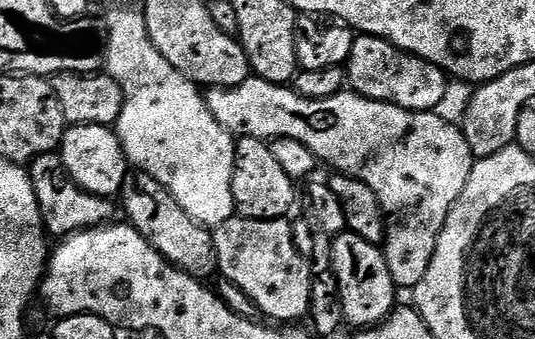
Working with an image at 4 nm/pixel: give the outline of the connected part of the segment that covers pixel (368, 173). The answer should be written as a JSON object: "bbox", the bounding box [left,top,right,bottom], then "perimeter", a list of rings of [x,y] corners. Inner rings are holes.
{"bbox":[205,77,476,289],"perimeter":[[[248,77],[236,87],[212,87],[205,95],[213,117],[236,137],[253,137],[270,141],[292,139],[301,141],[305,149],[315,154],[320,164],[328,163],[338,174],[361,181],[377,193],[384,215],[387,217],[387,237],[382,244],[383,256],[387,259],[389,273],[396,288],[414,289],[425,277],[429,261],[437,249],[437,241],[461,189],[469,181],[476,158],[465,141],[462,126],[442,119],[435,111],[410,111],[392,103],[357,95],[350,89],[339,91],[333,97],[310,99],[295,92],[294,86],[270,83],[258,77]]]}

